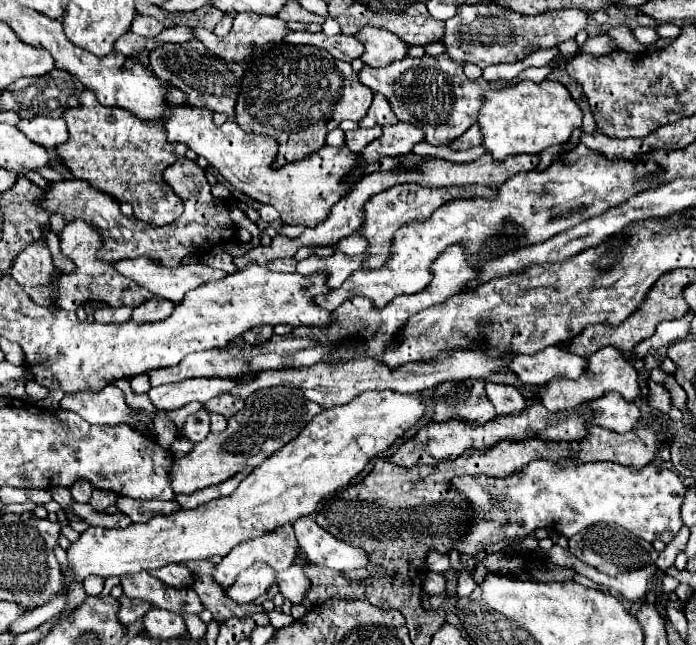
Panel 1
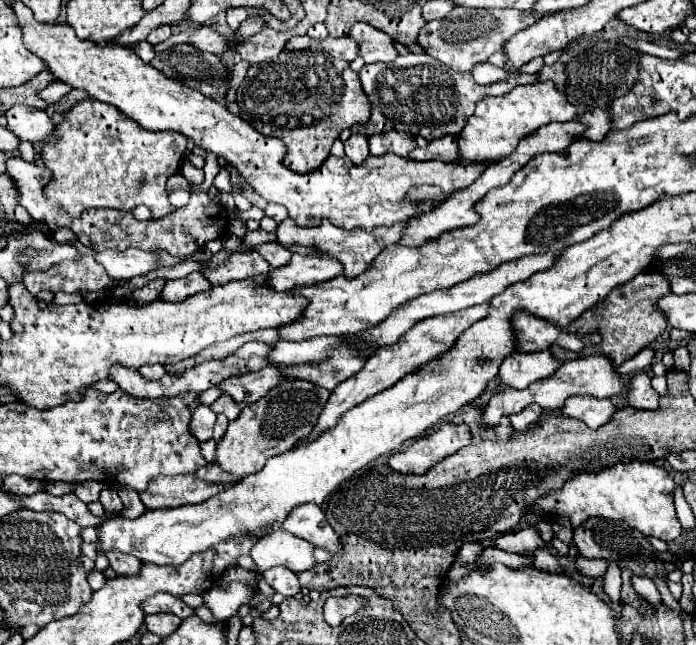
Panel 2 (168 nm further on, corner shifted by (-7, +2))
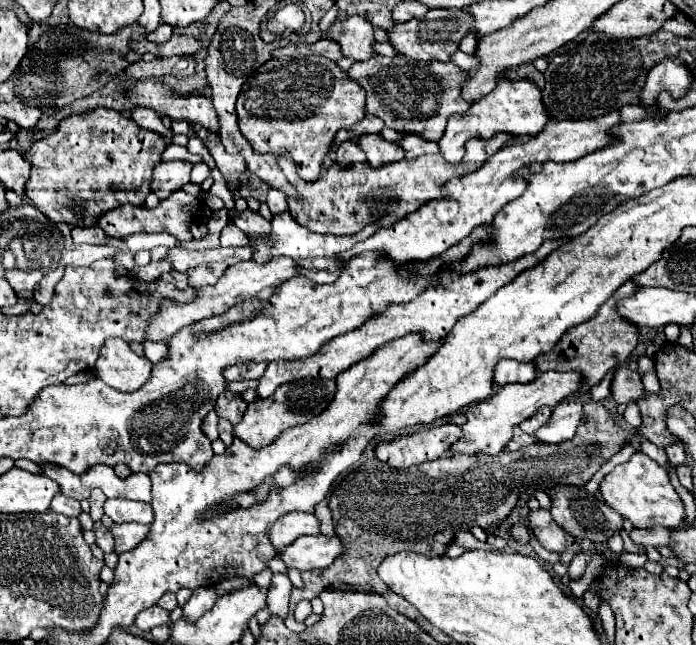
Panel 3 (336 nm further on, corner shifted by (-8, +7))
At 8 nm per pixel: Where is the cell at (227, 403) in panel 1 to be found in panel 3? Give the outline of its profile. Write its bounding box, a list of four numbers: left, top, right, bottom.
[215,391,247,425]

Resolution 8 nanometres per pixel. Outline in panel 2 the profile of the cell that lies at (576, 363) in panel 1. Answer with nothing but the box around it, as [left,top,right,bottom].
[500,350,562,388]

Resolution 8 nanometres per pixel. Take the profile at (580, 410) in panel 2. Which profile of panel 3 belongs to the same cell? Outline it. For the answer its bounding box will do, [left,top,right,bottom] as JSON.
[535,399,583,443]

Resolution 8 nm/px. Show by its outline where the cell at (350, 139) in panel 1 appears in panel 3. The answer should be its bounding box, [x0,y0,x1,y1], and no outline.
[335,141,365,167]

